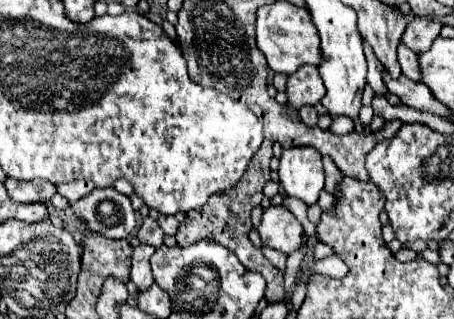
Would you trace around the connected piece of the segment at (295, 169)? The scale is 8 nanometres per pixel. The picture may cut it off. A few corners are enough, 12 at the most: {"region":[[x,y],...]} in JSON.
{"region":[[282,150],[280,186],[306,206],[324,190],[322,156]]}

